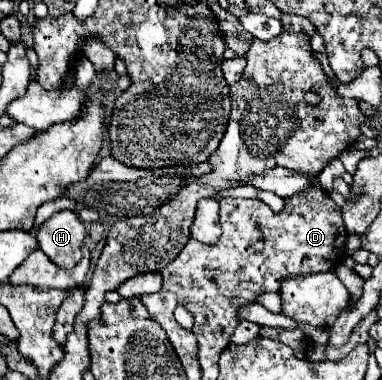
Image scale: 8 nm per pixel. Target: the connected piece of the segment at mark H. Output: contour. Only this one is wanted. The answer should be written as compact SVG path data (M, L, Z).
M70 209L54 213L36 233L40 249L62 269L72 269L82 257L82 245L88 237L84 223Z

